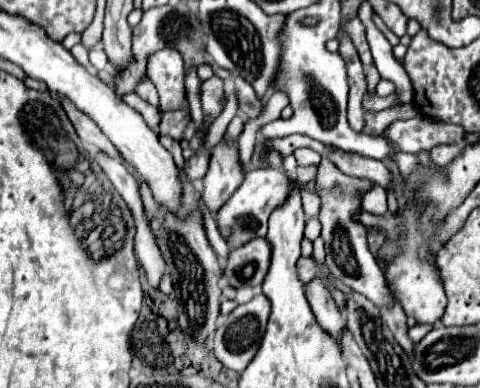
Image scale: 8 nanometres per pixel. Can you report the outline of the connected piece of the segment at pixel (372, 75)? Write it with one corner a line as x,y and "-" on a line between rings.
374,63
366,69
366,79
368,79
368,95
376,95
376,85
380,81
380,75
378,75

